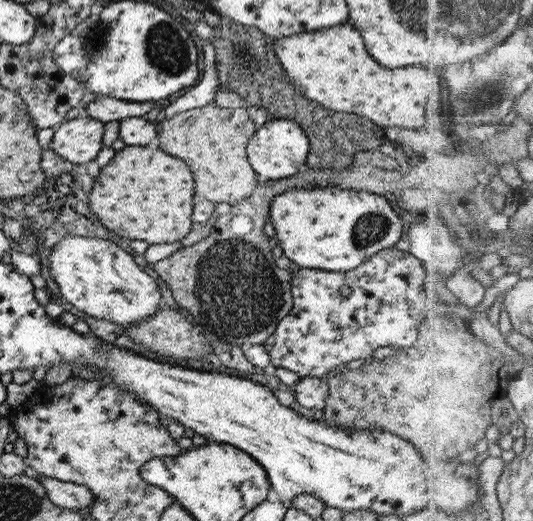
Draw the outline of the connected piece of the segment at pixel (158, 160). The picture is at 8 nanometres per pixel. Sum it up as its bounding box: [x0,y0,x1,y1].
[87,146,193,244]

